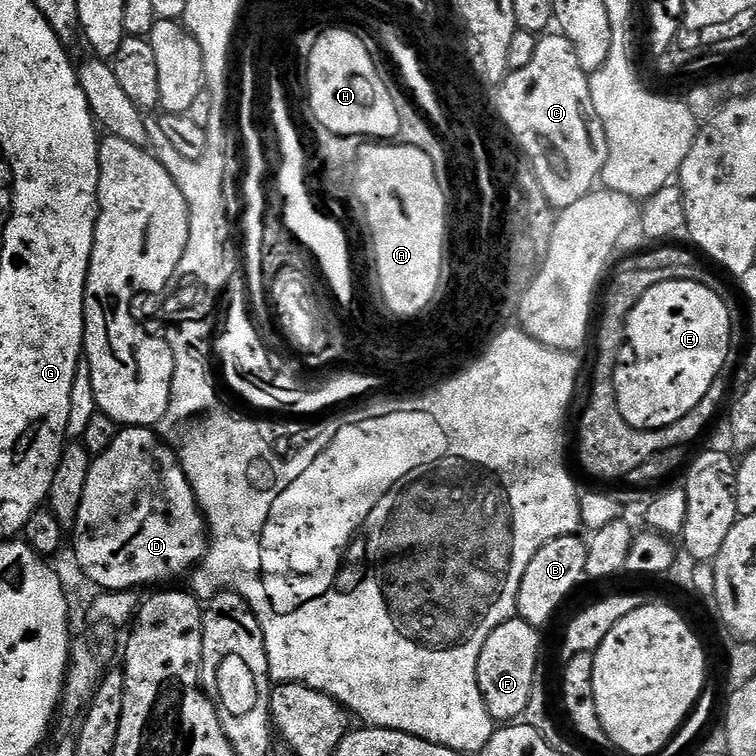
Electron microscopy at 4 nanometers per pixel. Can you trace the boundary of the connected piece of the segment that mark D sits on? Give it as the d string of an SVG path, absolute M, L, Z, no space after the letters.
M127 426L121 427L108 449L93 459L74 531L78 562L101 590L109 592L140 590L143 584L160 586L163 580L176 580L183 572L191 573L208 552L210 539L204 514L179 458L152 428Z

